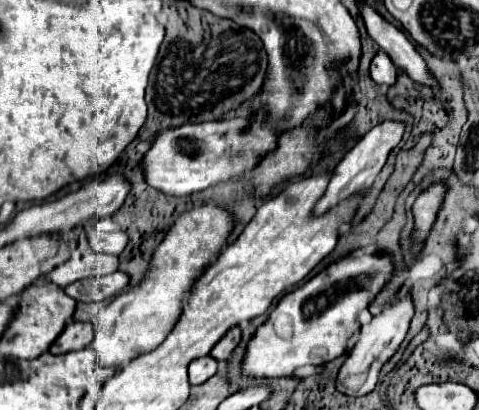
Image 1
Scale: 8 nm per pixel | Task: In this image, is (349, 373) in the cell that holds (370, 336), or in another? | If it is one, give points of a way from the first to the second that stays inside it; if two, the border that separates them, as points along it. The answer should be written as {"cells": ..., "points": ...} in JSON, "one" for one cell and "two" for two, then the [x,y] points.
{"cells":"one","points":[[361,355]]}

